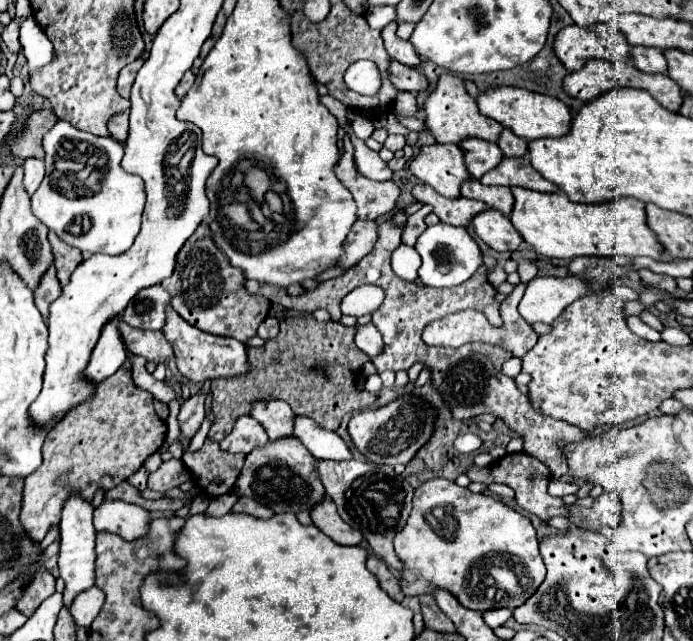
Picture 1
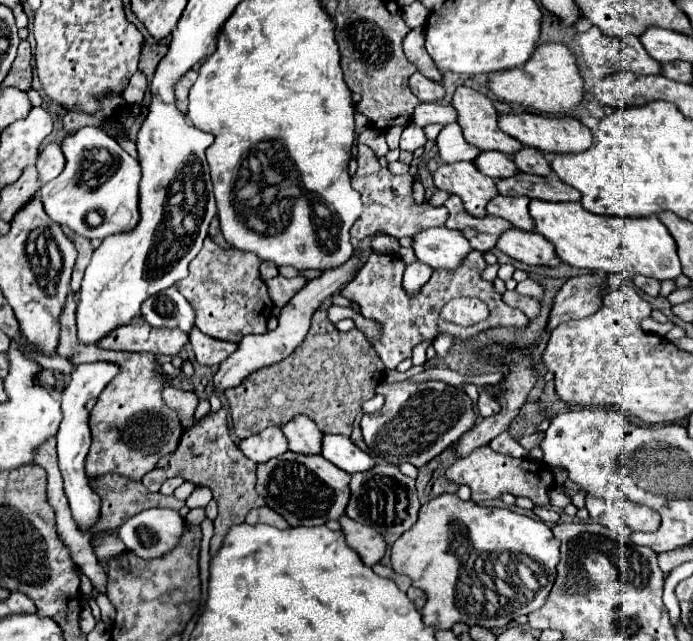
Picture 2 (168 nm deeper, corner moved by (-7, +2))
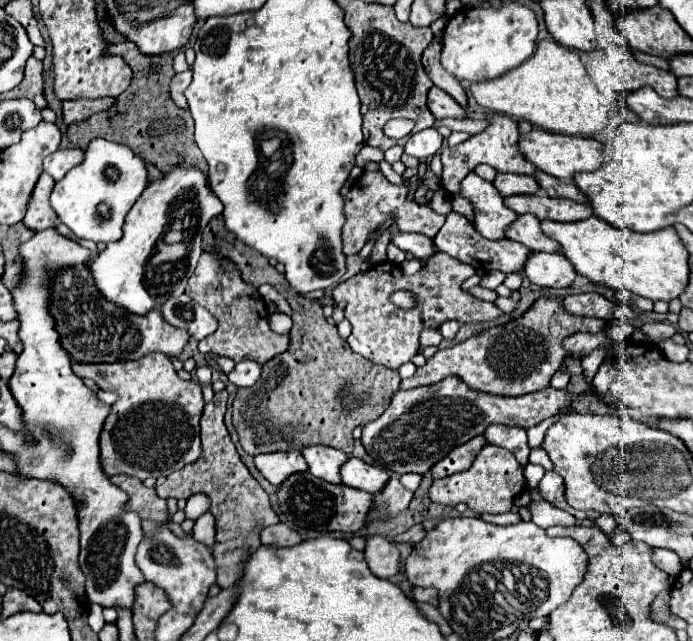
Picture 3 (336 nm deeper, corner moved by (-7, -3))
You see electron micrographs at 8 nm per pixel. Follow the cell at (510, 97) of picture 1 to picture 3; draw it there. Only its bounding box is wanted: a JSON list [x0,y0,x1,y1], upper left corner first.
[519,129,603,181]

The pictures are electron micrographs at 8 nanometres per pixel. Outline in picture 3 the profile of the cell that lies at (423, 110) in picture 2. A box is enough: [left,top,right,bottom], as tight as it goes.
[433,117,487,135]

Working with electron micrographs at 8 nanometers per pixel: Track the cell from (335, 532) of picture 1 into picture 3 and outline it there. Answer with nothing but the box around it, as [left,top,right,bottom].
[363,535,401,579]

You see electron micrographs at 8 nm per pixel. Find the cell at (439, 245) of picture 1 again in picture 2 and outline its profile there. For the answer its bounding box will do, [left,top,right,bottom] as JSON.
[413,226,471,270]

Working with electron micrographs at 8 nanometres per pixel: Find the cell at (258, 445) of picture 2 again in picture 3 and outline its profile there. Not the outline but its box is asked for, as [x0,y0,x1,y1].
[255,451,307,485]

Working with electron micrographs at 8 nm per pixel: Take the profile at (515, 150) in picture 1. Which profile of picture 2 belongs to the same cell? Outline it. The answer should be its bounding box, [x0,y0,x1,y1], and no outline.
[513,148,553,176]

